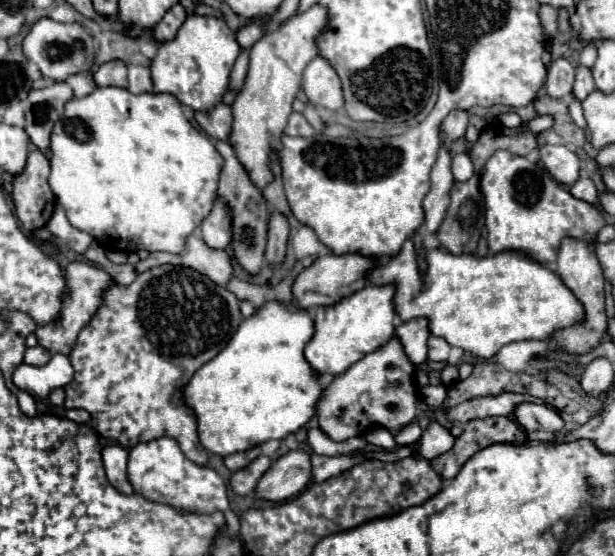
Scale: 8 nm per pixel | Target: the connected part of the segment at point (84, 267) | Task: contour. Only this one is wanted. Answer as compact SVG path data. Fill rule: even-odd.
M70 262L66 266L66 280L68 280L68 294L64 296L64 304L62 304L60 316L54 322L50 322L46 326L40 326L36 330L38 344L42 348L46 348L48 352L60 352L60 354L68 354L72 350L78 332L82 330L82 326L86 326L86 322L98 310L102 290L106 286L110 286L110 280L112 278L102 268L96 268L92 264L86 264L86 262Z

